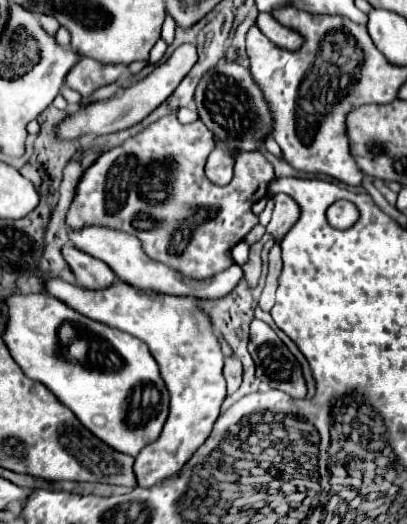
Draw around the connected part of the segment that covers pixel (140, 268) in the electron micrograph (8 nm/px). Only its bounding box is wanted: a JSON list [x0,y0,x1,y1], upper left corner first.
[70,226,244,300]

